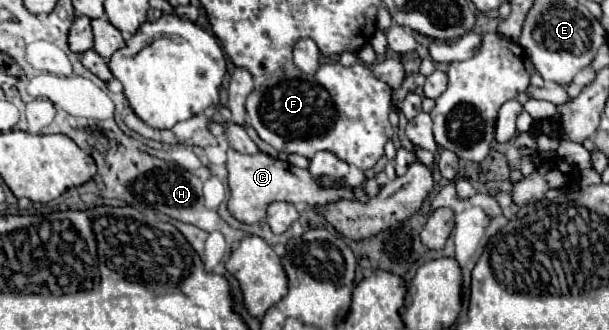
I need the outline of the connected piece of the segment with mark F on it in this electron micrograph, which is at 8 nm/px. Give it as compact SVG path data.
M294 63L284 65L278 73L270 75L260 87L256 87L246 99L248 123L258 131L258 135L270 143L276 151L296 153L306 159L312 159L318 151L330 151L338 159L354 165L362 171L368 171L376 165L376 161L384 155L384 145L392 139L392 125L388 121L388 113L392 111L392 89L378 81L370 67L364 63L354 63L352 67L342 67L340 63L320 65L314 77L306 77L306 73L298 73Z

